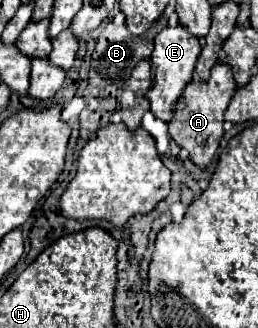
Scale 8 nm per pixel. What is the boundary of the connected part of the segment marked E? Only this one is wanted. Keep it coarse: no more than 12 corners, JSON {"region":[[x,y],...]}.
{"region":[[166,26],[150,56],[150,112],[170,122],[194,78],[200,42]]}

